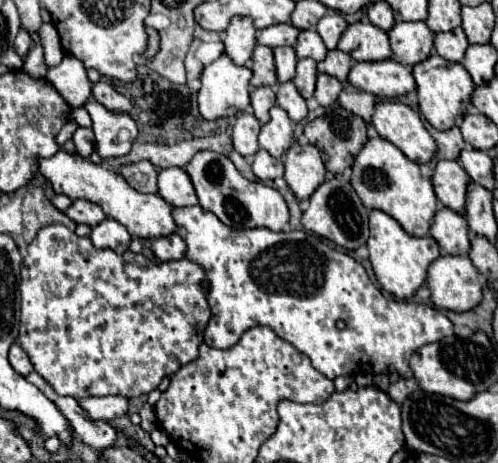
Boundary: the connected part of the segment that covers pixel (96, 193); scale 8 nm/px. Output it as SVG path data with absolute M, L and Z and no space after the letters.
M59 150L51 158L37 158L37 166L39 166L39 172L43 174L43 178L55 190L55 194L65 194L71 200L83 198L83 200L95 202L97 206L103 208L103 212L109 218L115 218L117 222L121 222L129 230L131 236L159 238L159 236L167 236L177 230L177 226L171 218L171 206L161 196L141 194L137 190L131 190L131 186L127 186L127 182L123 182L123 178L119 178L119 172L105 168L103 164L93 164L87 158L79 156L77 152L73 154L73 152Z

